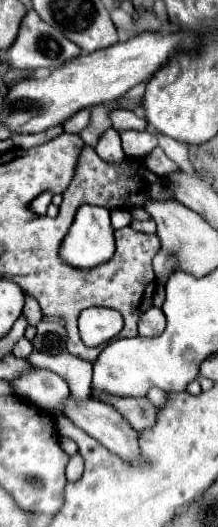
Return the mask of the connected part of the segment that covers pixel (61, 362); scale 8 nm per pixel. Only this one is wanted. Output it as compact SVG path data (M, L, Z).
M33 351L27 357L29 363L33 363L39 369L49 369L55 371L57 375L61 375L63 379L69 381L71 387L71 395L85 399L89 397L91 391L91 375L93 375L93 365L89 361L77 359L71 353L63 353L63 355L45 355L45 353L37 353Z

